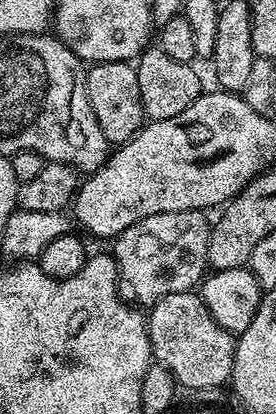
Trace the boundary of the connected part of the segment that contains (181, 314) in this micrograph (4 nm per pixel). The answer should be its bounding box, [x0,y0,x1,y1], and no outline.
[147,290,235,389]

